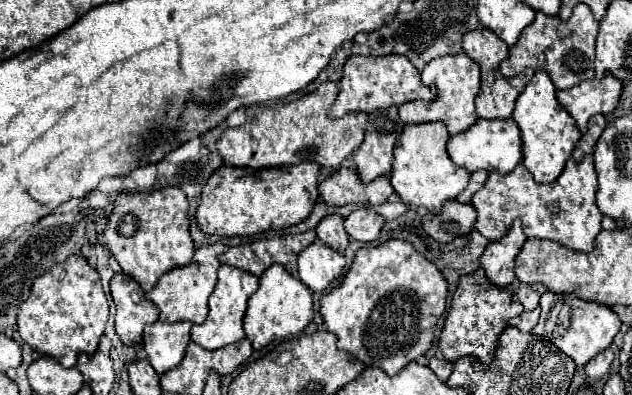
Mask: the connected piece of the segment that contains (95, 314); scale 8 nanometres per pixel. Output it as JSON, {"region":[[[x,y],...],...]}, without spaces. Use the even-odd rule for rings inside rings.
{"region":[[[70,255],[34,279],[30,297],[18,313],[20,337],[38,353],[54,357],[62,367],[74,367],[78,353],[94,353],[108,321],[108,301],[96,269],[80,255]]]}

